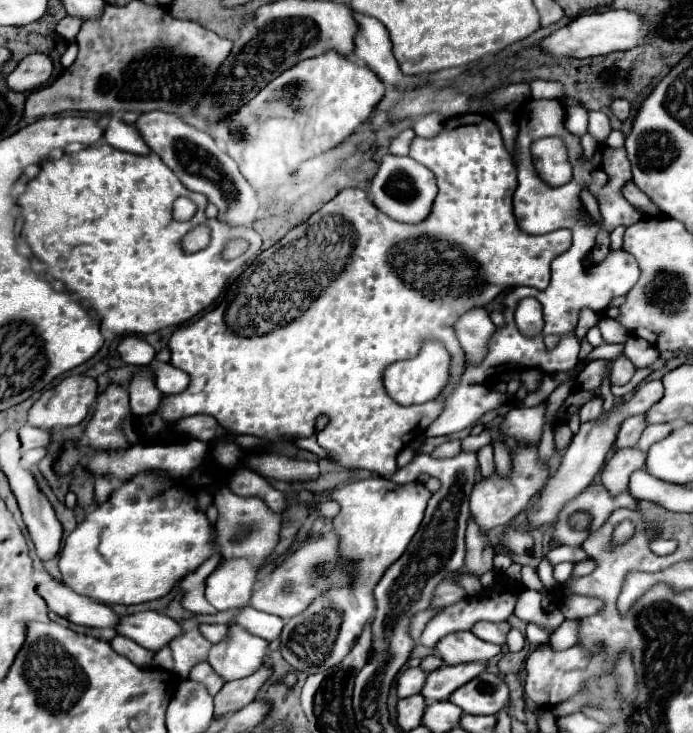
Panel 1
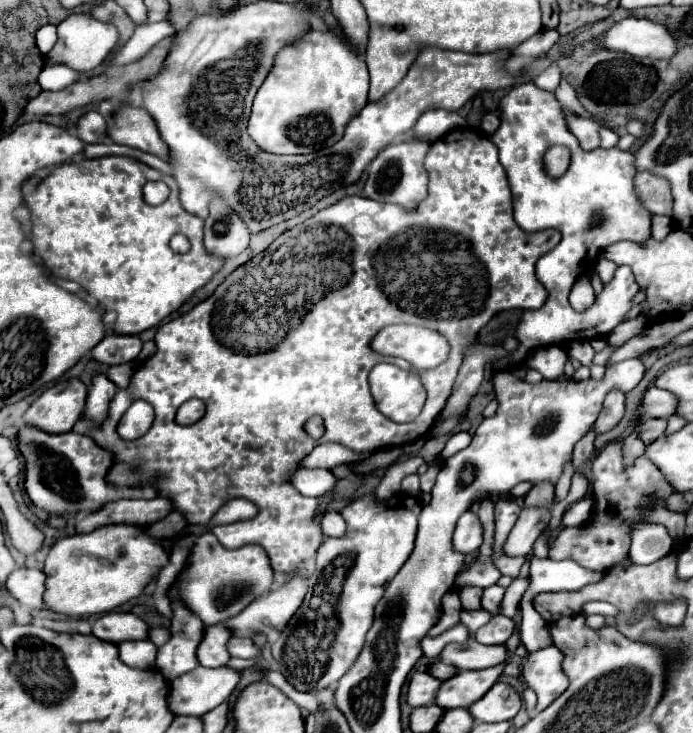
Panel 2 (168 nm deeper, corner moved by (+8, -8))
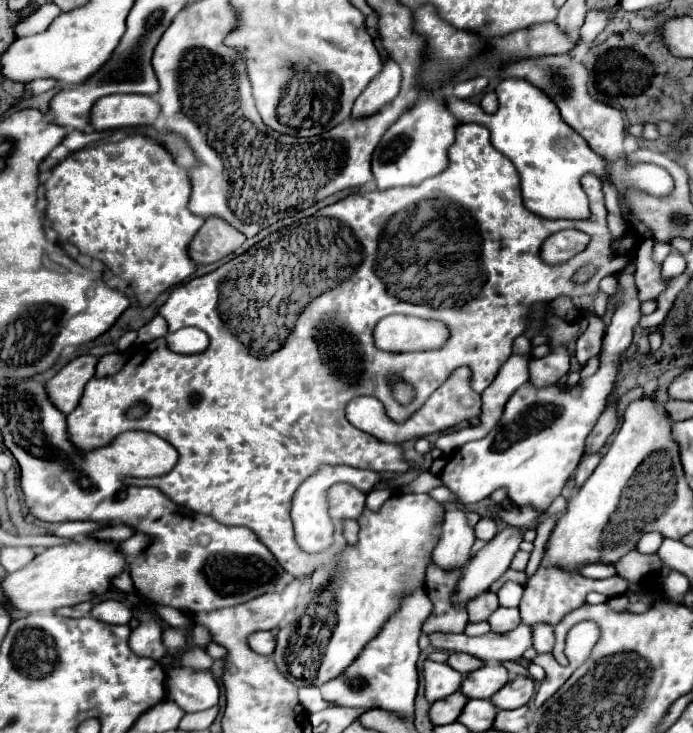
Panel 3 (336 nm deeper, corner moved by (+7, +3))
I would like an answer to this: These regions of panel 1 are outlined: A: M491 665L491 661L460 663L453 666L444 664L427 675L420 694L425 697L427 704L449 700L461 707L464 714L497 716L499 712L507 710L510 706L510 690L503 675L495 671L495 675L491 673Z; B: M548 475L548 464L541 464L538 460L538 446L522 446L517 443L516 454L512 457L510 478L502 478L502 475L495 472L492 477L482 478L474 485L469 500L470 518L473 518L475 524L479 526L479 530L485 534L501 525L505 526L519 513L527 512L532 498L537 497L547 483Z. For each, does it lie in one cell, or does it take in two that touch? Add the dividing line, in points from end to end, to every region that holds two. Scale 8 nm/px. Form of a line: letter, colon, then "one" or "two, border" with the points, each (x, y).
A: two, border (489, 669), (484, 670), (459, 686), (448, 699)
B: one

